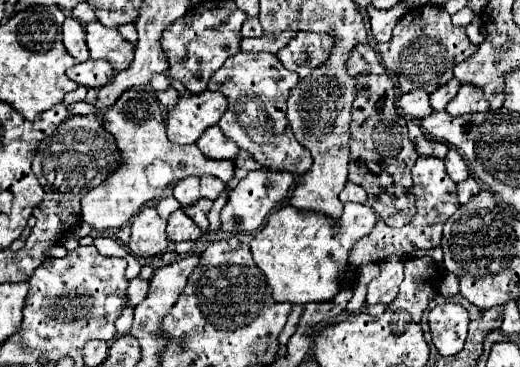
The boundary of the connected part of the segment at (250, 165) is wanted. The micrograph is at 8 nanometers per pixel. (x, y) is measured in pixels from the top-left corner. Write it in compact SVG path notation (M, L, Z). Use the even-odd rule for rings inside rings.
M240 150L238 156L236 156L236 160L234 160L234 178L226 184L226 192L234 190L236 184L238 184L242 178L248 176L248 172L254 172L254 170L260 170L260 168L262 168L262 166L260 166L246 150Z

